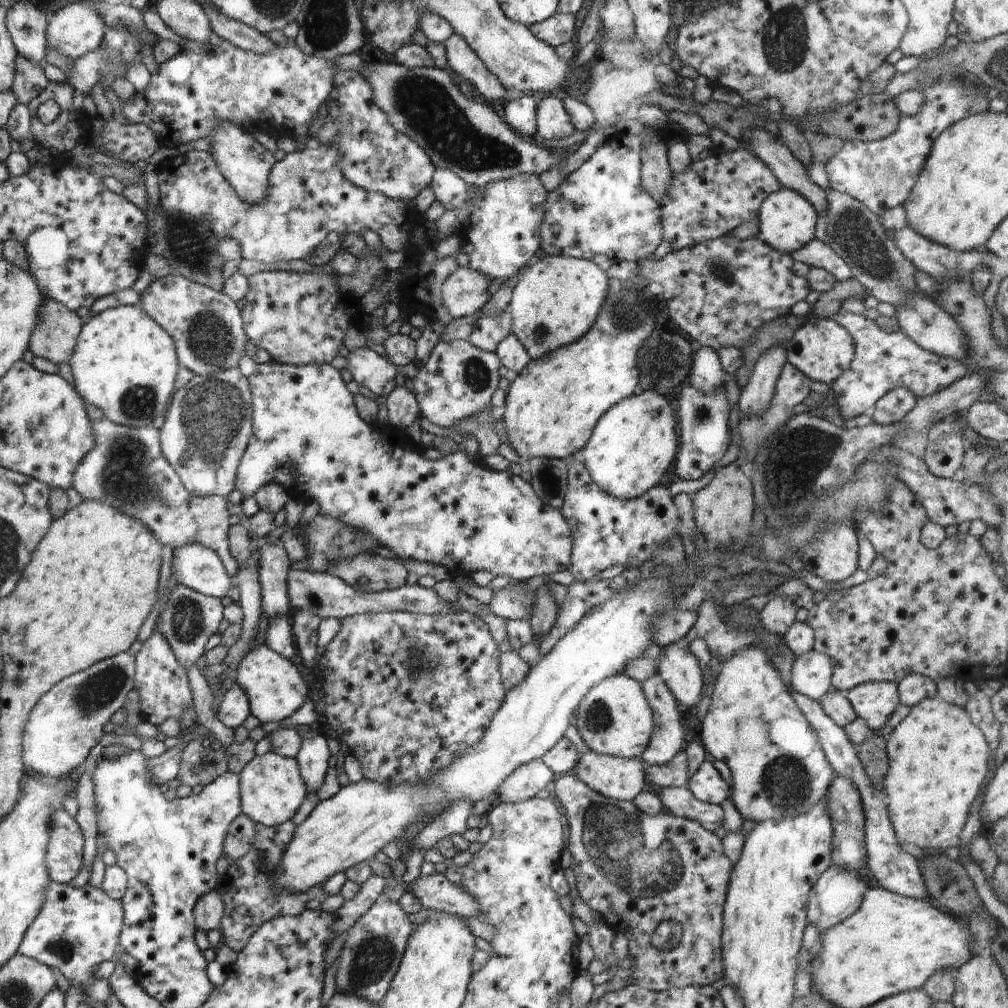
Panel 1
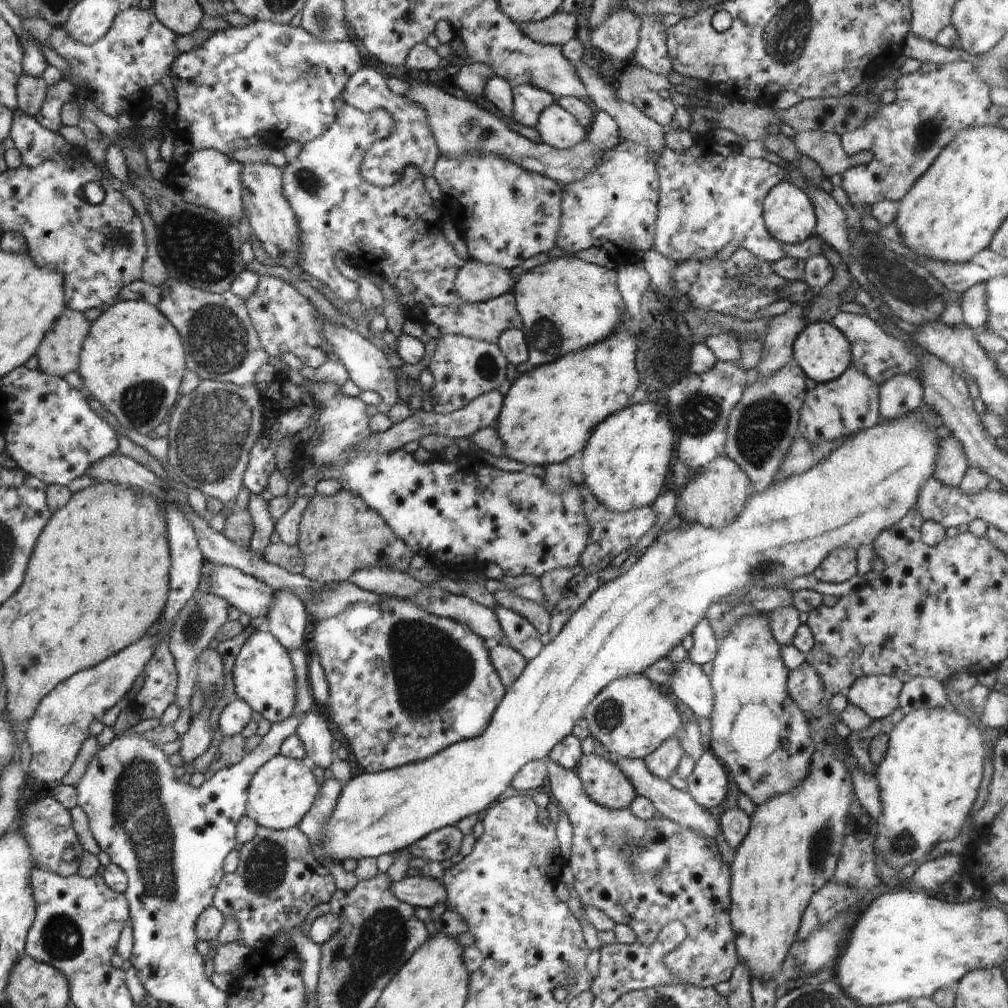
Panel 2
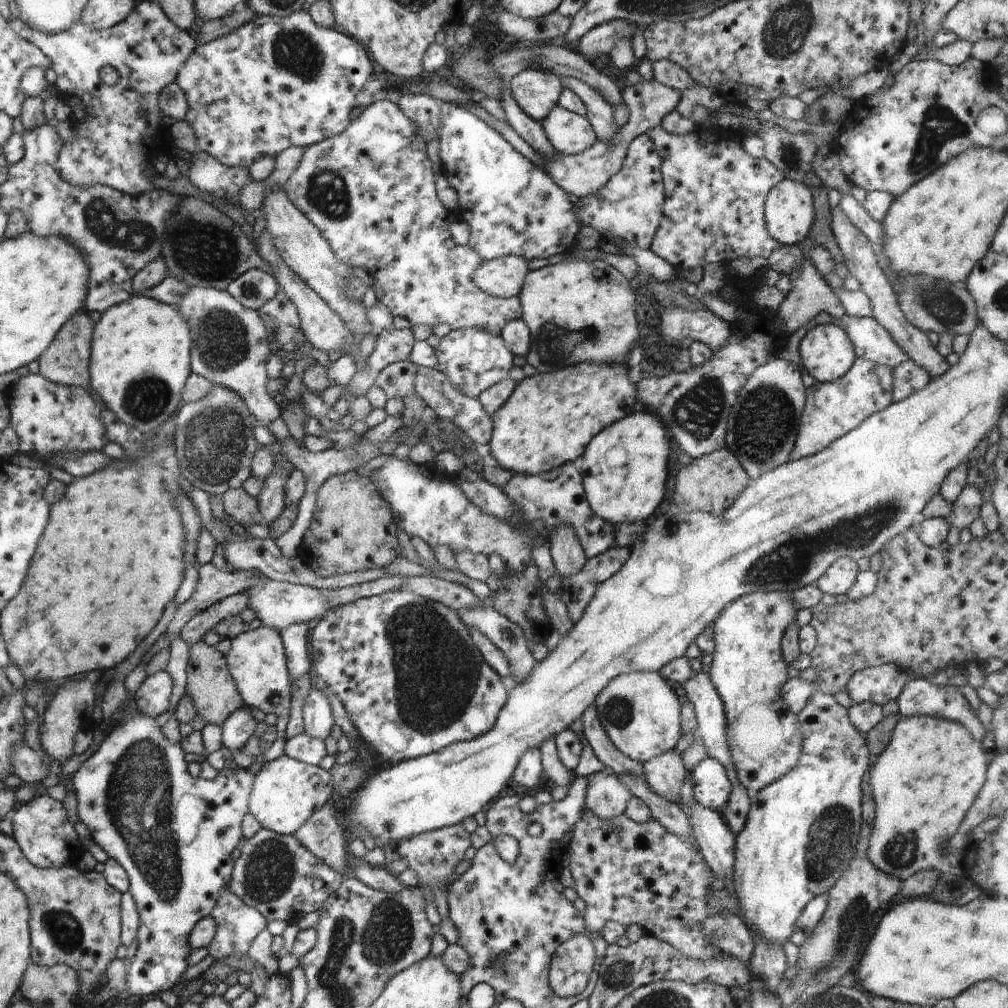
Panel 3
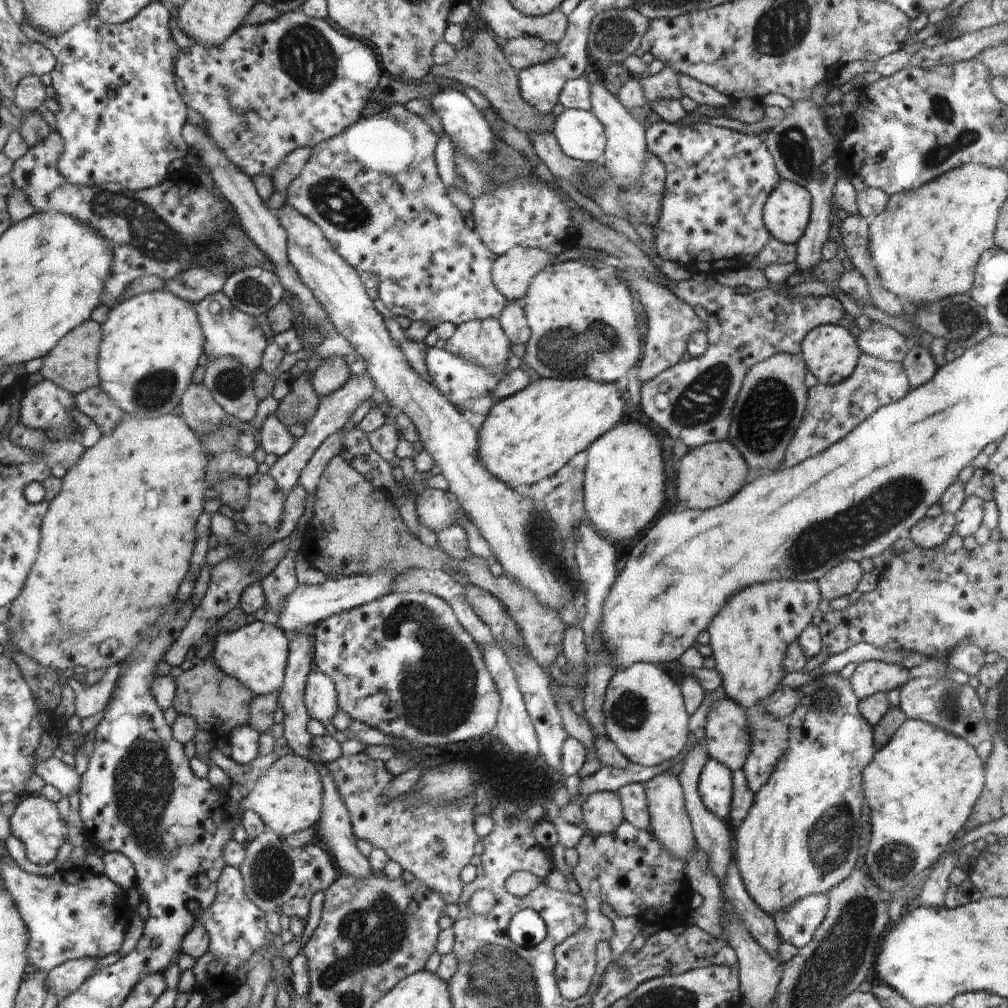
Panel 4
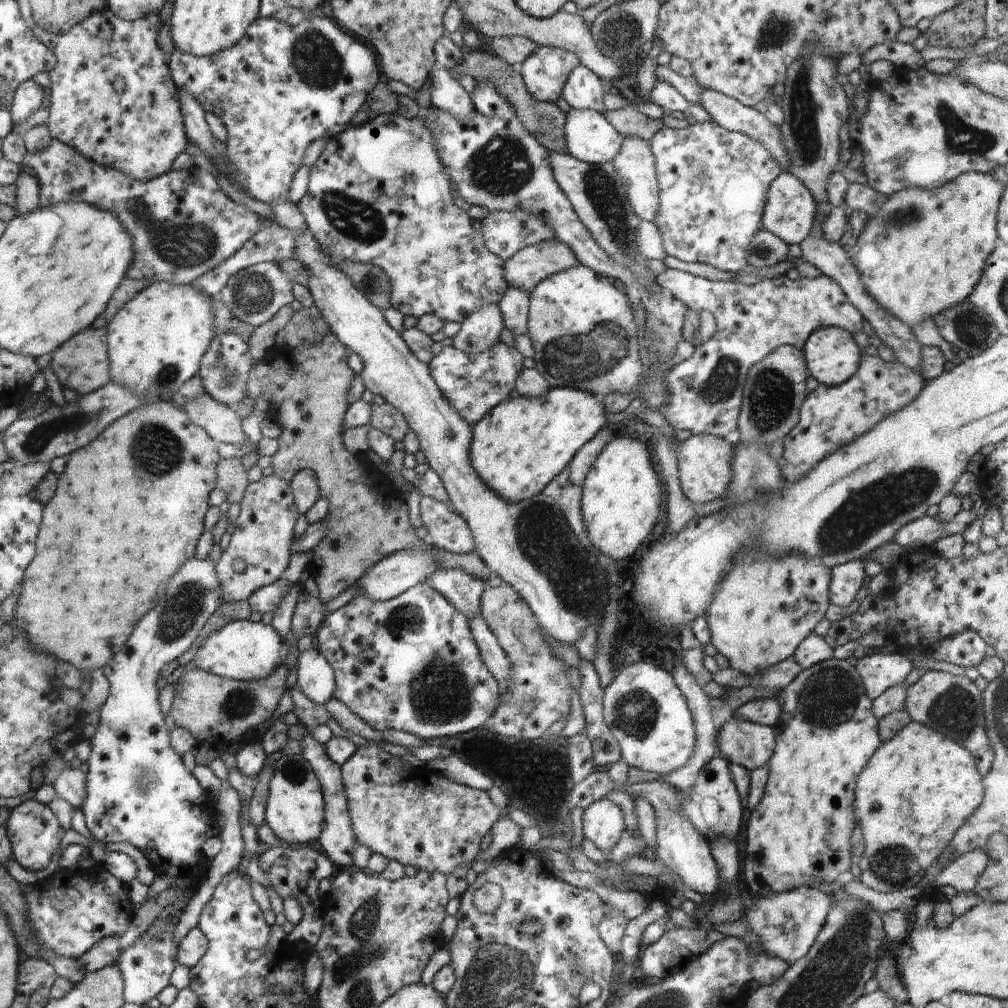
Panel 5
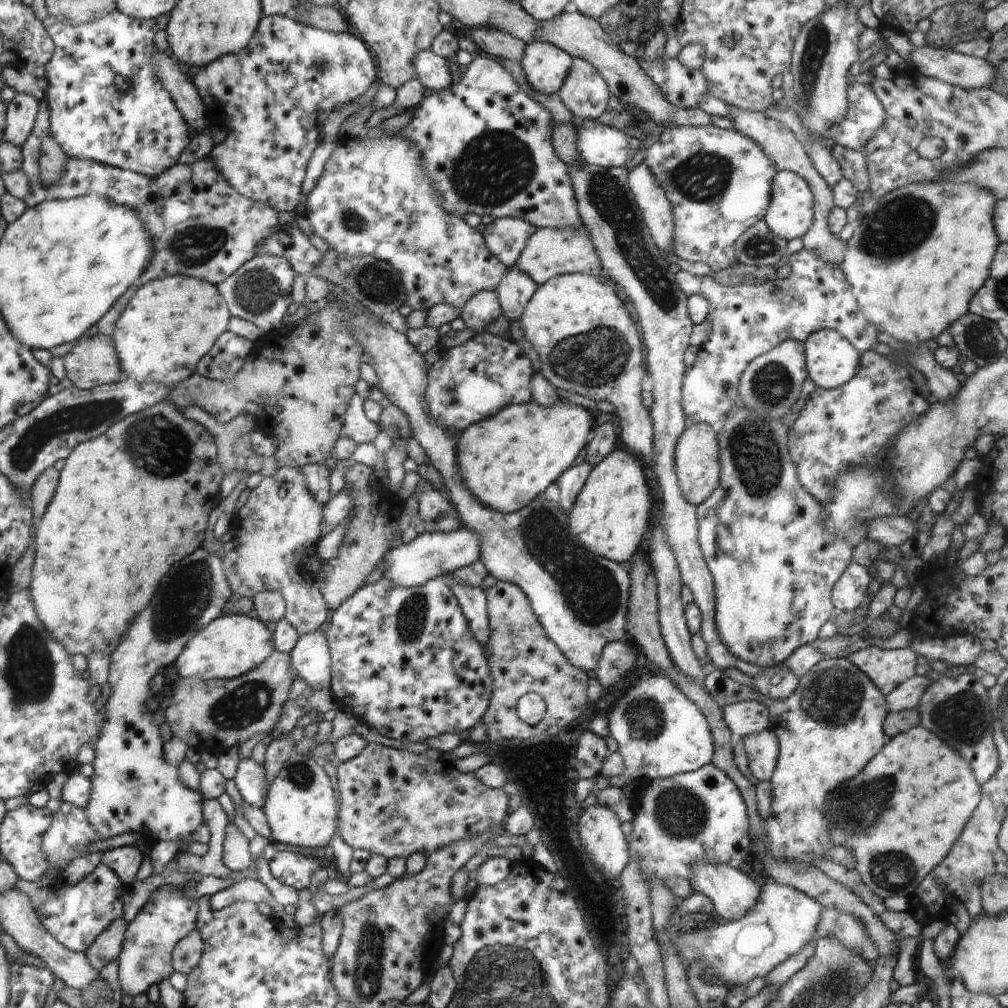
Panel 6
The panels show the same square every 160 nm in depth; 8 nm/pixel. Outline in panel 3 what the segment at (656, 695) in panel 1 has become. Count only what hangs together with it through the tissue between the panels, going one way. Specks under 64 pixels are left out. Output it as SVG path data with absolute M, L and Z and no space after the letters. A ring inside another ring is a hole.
M673 749L648 760L642 766L642 778L648 787L662 796L662 799L678 802L685 777L688 775L682 754Z

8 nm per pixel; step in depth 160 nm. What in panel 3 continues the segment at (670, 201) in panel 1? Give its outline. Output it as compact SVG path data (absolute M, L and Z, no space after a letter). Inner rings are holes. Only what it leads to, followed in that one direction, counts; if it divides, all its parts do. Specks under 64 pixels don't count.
M659 125L647 134L655 145L656 151L662 160L660 171L663 179L664 205L662 206L662 219L660 220L658 231L650 246L650 251L654 252L656 257L662 258L665 262L668 262L675 271L680 272L698 266L704 269L708 264L722 264L722 262L732 263L732 261L744 257L749 259L755 257L768 259L768 256L770 256L776 248L779 248L780 244L770 236L765 228L765 203L770 190L785 179L785 177L782 175L782 172L777 170L765 157L756 159L744 151L742 133L724 131L717 126L712 129L697 126L689 136L675 136L665 132Z

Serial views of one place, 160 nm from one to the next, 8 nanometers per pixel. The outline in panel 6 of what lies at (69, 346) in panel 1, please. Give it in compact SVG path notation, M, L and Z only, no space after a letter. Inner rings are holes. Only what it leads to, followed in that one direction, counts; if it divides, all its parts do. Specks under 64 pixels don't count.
M105 334L82 337L75 341L70 352L62 355L65 373L70 382L79 389L93 389L103 384L112 384L124 378L120 368L119 354L113 337Z

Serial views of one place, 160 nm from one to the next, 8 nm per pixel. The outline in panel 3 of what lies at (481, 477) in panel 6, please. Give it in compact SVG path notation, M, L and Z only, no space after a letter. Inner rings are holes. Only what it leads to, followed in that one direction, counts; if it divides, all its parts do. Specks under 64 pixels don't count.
M579 363L570 367L563 367L562 369L559 369L558 371L555 371L553 374L545 374L544 376L541 373L534 374L532 377L526 377L524 380L522 380L517 386L514 388L514 391L512 392L512 395L510 398L507 399L507 402L491 417L491 423L492 423L492 430L491 433L491 440L489 441L490 444L490 453L491 455L498 461L500 464L499 467L505 469L506 471L510 471L512 474L518 474L518 475L540 475L543 476L545 472L550 471L551 469L555 467L563 467L567 464L570 464L572 461L576 460L578 457L583 456L585 449L588 447L588 444L590 443L590 440L594 439L594 436L598 435L598 432L601 432L604 428L607 428L610 426L610 424L613 424L614 422L617 422L618 420L621 420L622 418L625 418L626 416L629 416L630 414L633 414L634 411L638 408L638 401L636 397L636 388L632 384L632 382L629 380L629 372L628 367L624 364L618 363L615 365L614 363L611 364L602 364L602 363Z

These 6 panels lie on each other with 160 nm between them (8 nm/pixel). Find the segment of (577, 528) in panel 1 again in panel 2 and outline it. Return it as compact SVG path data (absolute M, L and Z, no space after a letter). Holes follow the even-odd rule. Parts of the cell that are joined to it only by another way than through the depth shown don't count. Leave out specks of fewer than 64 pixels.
M584 483L580 485L580 490L584 498L584 508L586 508L584 512L590 524L590 544L582 552L579 563L583 566L583 572L599 572L607 569L616 556L635 546L638 540L652 528L657 521L656 510L650 505L630 510L630 512L620 512L620 514L610 512L590 494Z

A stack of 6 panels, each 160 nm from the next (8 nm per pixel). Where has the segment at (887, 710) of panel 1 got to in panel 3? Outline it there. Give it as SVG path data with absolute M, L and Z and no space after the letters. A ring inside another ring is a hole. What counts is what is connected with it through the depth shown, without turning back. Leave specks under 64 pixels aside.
M896 664L869 667L857 671L848 682L846 692L856 703L870 703L882 707L890 700L897 701L910 676Z

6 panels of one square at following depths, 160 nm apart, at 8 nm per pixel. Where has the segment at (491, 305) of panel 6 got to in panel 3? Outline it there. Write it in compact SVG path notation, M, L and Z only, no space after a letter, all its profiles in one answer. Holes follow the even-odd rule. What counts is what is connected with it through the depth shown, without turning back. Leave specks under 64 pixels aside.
M455 329L446 334L435 350L438 360L435 369L446 375L455 391L470 399L509 378L514 355L506 348L502 338L486 329Z

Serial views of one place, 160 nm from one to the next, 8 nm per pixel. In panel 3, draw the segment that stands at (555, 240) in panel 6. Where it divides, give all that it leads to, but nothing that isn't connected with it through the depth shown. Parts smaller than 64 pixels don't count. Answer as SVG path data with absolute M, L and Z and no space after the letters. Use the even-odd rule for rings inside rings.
M513 255L483 261L473 274L473 282L492 297L519 297L524 280L530 272L527 263L524 258Z

